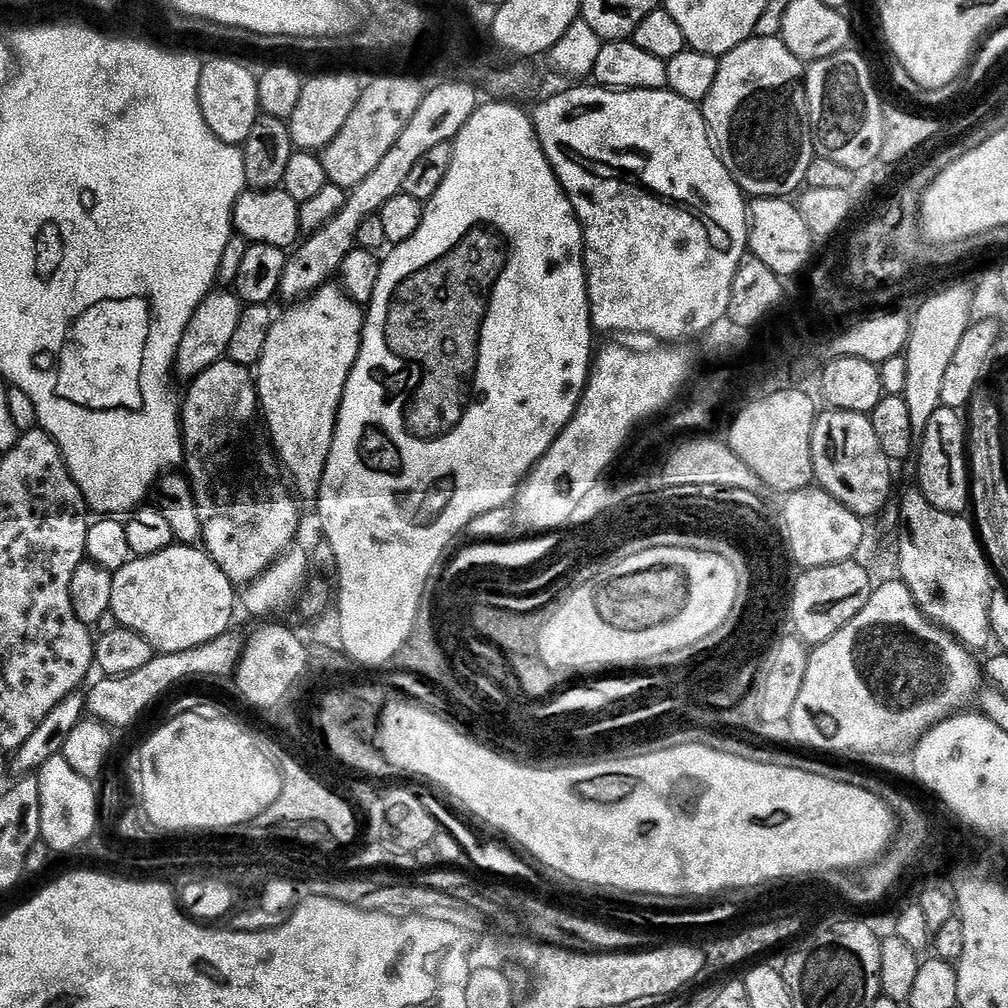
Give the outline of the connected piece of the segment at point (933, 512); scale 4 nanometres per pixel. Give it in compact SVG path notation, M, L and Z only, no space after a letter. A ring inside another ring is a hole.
M916 488L903 496L898 507L899 577L925 617L953 634L966 648L978 652L992 640L988 612L992 570L975 525L963 515L931 506Z

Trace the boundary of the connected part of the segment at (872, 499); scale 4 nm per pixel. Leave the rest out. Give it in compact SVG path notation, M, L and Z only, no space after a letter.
M824 410L817 415L812 431L812 475L819 487L845 504L854 515L872 518L884 511L892 492L892 468L886 454L882 454L882 445L878 443L871 419L865 413Z

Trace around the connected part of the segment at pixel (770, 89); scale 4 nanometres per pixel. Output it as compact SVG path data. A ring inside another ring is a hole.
M753 35L752 39L742 42L734 50L730 50L725 56L719 57L720 65L718 66L718 78L714 78L714 86L710 90L710 94L702 101L702 111L704 114L704 121L708 124L708 131L716 145L716 150L720 154L721 160L723 160L726 170L730 170L730 174L735 178L737 186L740 187L740 191L747 194L752 198L788 198L793 194L791 192L799 193L801 189L805 187L804 179L806 178L806 170L810 170L810 162L812 157L817 155L818 149L812 139L812 123L808 117L808 99L804 96L804 77L806 75L805 61L799 60L794 54L790 54L788 47L784 45L784 41L779 38L762 38L761 36Z

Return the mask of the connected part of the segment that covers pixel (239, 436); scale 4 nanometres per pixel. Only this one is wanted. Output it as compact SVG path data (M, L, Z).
M225 358L223 360L218 361L218 363L216 363L214 366L210 366L208 369L206 369L206 371L204 371L201 374L201 376L197 376L195 380L191 381L191 383L187 385L187 388L188 388L188 393L185 394L184 400L182 396L182 407L180 408L180 427L182 429L182 435L184 438L184 464L186 465L186 475L192 485L192 493L194 494L194 498L196 499L196 505L198 506L198 518L200 519L200 534L202 537L202 547L204 551L207 552L208 555L212 557L212 561L214 561L216 565L220 567L220 569L222 570L222 574L226 574L226 578L230 578L233 584L237 586L247 586L251 584L252 581L259 579L259 577L263 575L263 573L266 571L266 569L269 568L271 564L276 563L276 561L279 560L280 557L283 556L285 552L289 551L289 549L293 547L294 541L292 541L292 539L295 538L296 531L298 531L300 528L300 504L298 501L295 500L295 498L297 499L297 497L294 495L293 489L289 487L289 485L286 483L285 477L282 475L282 465L275 451L273 451L273 449L269 447L269 445L265 443L265 441L264 441L264 444L265 444L264 445L263 442L260 440L248 440L251 438L252 435L255 434L256 420L258 424L258 417L261 415L260 393L257 392L256 390L256 381L254 379L253 369L244 368L242 367L241 364L236 364L235 362L233 362L233 360Z

